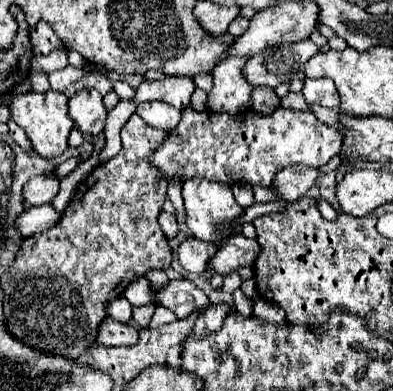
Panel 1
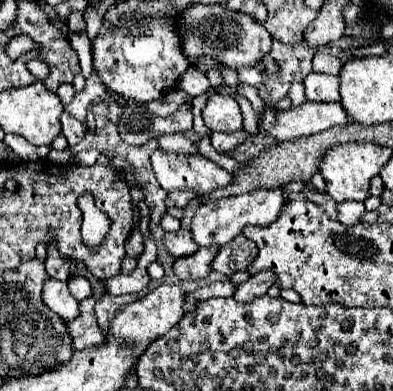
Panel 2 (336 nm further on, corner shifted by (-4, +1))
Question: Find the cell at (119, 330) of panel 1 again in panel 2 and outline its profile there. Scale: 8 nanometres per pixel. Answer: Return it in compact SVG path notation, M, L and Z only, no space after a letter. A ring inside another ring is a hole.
M97 278L89 280L93 294L80 302L80 314L68 322L68 334L72 338L74 350L84 350L90 346L104 344L104 332L100 330L94 313L95 304L100 296L106 294L104 284Z

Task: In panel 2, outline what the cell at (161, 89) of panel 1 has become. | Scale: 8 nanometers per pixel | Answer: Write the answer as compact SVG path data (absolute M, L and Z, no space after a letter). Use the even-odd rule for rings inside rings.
M190 66L190 68L184 72L184 76L178 80L178 88L184 90L190 98L194 98L194 96L204 94L204 92L210 88L210 82L208 82L208 78L206 78L204 72L200 72L198 68Z

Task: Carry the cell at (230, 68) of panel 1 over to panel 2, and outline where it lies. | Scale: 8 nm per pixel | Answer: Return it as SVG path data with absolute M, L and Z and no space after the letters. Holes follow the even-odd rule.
M212 94L206 102L206 108L202 110L202 118L210 132L230 134L242 126L240 106L232 96Z

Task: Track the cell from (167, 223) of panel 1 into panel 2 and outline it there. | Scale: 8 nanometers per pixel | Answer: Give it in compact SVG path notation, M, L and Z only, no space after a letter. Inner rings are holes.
M180 190L180 192L172 192L166 196L166 204L168 206L178 206L178 208L184 208L188 204L188 200L196 198L196 194L188 192L188 190Z

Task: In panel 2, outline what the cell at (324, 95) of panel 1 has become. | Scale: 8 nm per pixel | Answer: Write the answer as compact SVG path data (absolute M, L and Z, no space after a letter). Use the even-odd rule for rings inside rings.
M312 72L312 74L308 74L304 78L306 98L310 102L340 102L338 84L340 84L340 78L338 76Z

